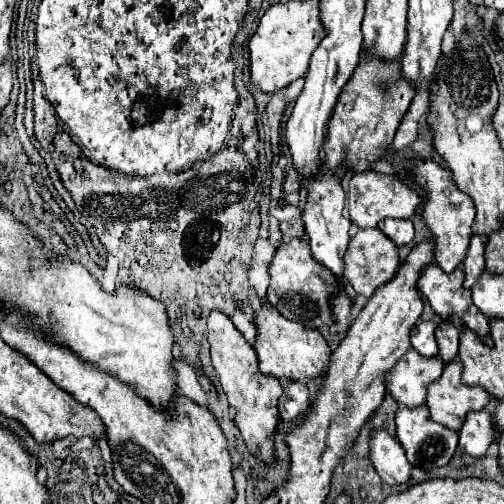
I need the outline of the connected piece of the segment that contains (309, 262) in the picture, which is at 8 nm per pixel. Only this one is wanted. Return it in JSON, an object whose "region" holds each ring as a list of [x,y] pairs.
{"region":[[[292,238],[290,242],[282,242],[276,248],[268,274],[270,274],[270,286],[266,292],[266,300],[284,318],[300,322],[310,328],[322,328],[322,326],[330,326],[334,322],[330,318],[332,312],[328,306],[328,296],[336,290],[336,280],[324,266],[320,266],[310,256],[310,246],[304,238]]]}

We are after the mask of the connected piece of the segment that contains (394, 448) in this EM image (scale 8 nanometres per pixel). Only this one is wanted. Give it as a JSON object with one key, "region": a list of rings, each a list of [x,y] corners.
{"region":[[[374,430],[370,440],[370,458],[380,478],[394,486],[410,482],[412,464],[404,458],[404,448],[386,430]]]}

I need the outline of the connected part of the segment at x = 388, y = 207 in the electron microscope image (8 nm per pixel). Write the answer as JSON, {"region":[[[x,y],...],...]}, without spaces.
{"region":[[[380,172],[354,174],[348,182],[346,202],[350,208],[350,220],[360,228],[376,228],[384,218],[412,218],[412,214],[422,206],[424,198],[418,190],[412,190],[398,176],[386,176]]]}

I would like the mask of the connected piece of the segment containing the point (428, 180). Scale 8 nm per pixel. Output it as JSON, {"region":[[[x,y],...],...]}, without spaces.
{"region":[[[426,160],[426,162],[418,162],[412,168],[412,172],[416,176],[416,182],[428,190],[428,198],[424,202],[422,216],[426,216],[426,224],[436,240],[436,246],[434,246],[436,264],[446,274],[450,274],[464,262],[464,254],[468,254],[468,240],[472,238],[472,222],[476,216],[474,204],[466,194],[462,194],[458,190],[458,186],[454,186],[454,180],[450,178],[450,172],[444,166],[436,164],[432,160]]]}

